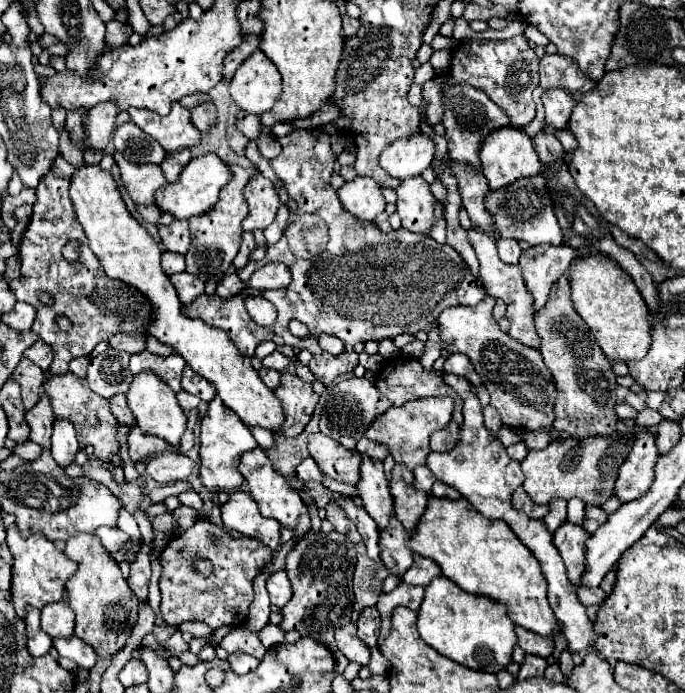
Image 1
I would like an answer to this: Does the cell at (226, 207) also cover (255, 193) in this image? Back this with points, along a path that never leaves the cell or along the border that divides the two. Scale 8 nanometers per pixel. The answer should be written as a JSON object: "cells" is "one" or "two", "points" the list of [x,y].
{"cells":"two","points":[[243,231],[242,221],[249,213],[249,205],[244,195],[244,189],[250,177],[258,172]]}

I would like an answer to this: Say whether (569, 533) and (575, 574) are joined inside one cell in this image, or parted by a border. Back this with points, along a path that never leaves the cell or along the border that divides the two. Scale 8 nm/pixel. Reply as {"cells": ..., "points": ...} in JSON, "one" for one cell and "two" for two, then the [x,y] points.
{"cells":"one","points":[[575,552]]}

